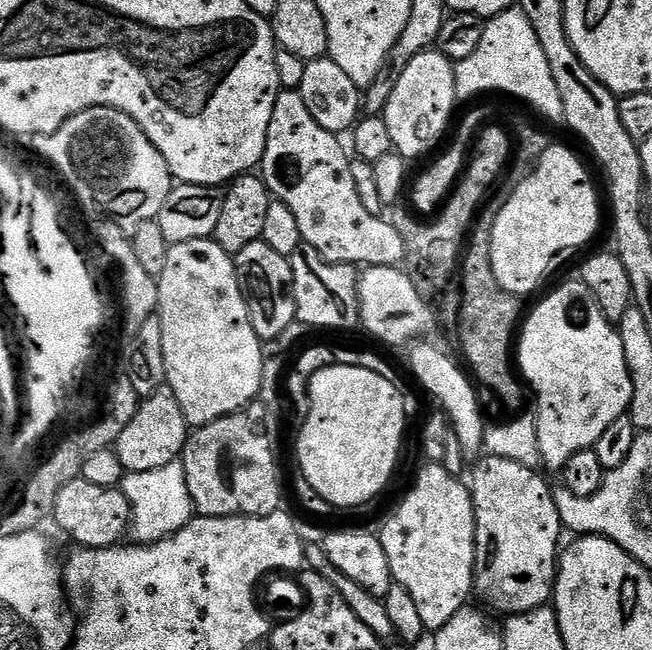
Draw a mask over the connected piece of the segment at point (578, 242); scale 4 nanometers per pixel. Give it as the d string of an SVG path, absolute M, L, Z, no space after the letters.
M553 143L536 163L536 169L526 182L516 185L512 197L502 206L492 227L492 265L494 278L514 296L527 298L548 276L552 263L563 252L572 252L592 240L600 224L600 204L596 201L596 188L584 169L584 164L562 145Z

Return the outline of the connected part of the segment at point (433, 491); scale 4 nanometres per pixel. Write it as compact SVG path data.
M432 462L429 468L421 470L408 497L397 506L396 513L385 522L384 529L378 532L386 558L390 558L393 581L403 586L410 598L414 598L418 615L428 630L446 626L446 622L469 603L468 595L473 595L476 575L476 515L469 485L451 476L442 465L436 463L440 462Z

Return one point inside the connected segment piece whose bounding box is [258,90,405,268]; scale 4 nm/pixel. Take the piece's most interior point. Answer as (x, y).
(305, 167)

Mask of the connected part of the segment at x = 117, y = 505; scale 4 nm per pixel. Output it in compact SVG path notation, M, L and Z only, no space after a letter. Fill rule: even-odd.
M78 479L66 482L54 502L51 519L73 540L73 545L82 548L114 548L129 531L132 522L132 507L120 488L94 486L94 482Z

